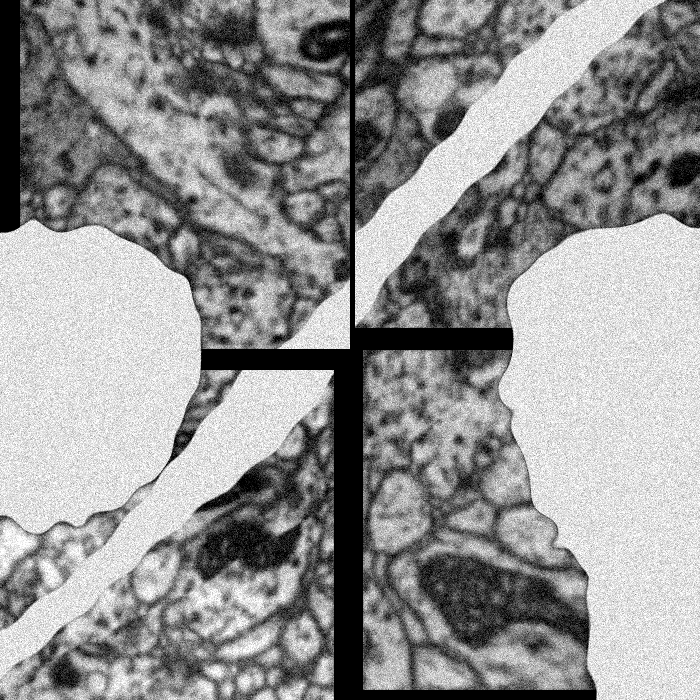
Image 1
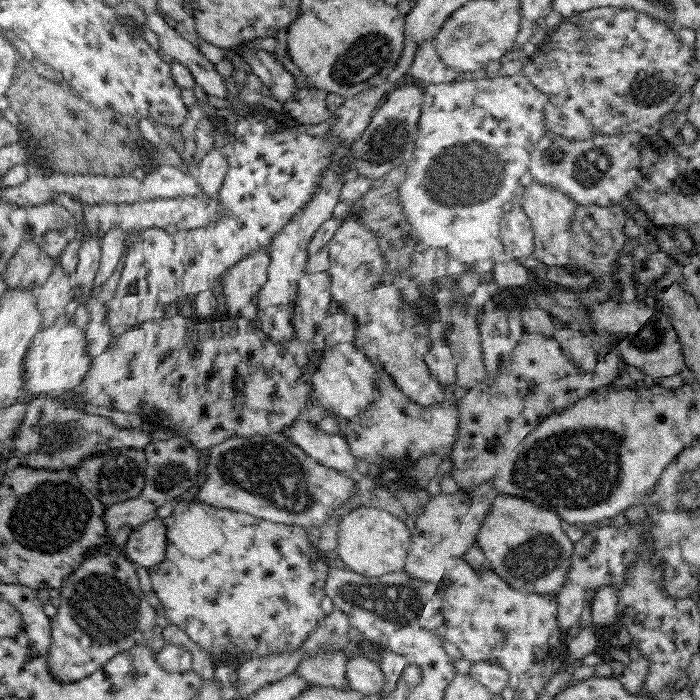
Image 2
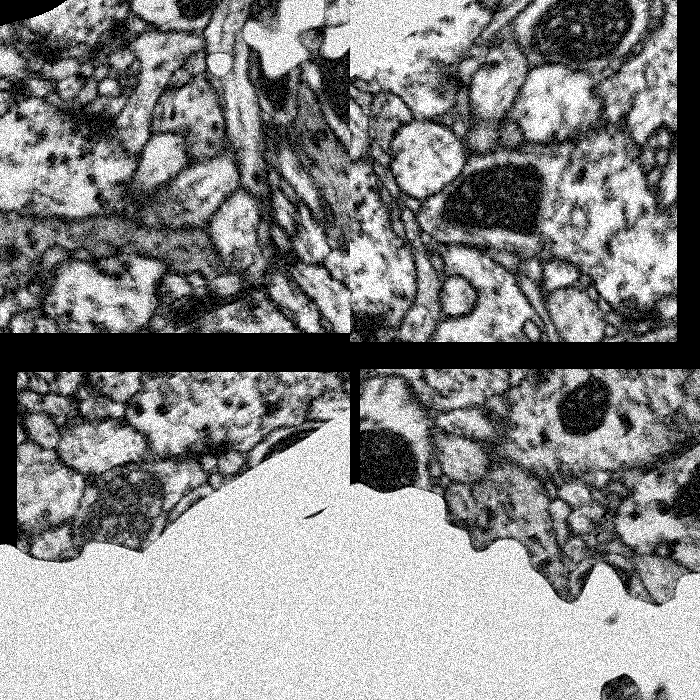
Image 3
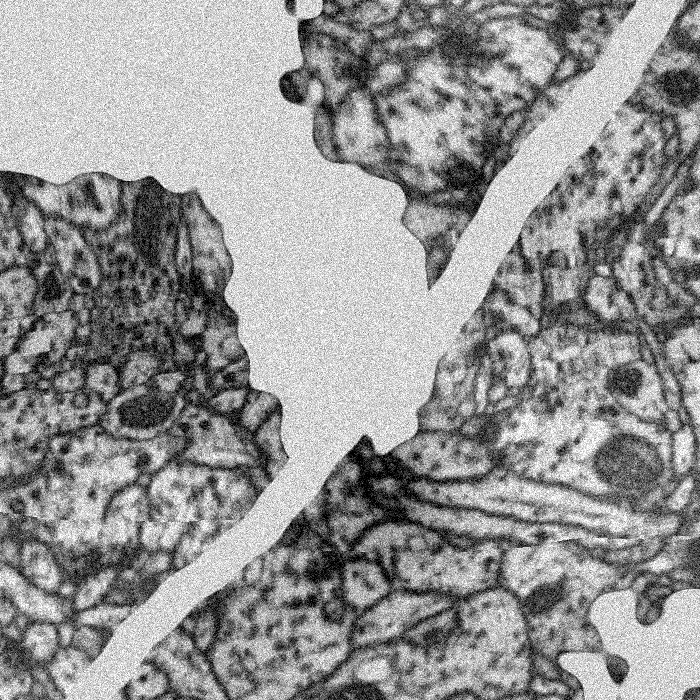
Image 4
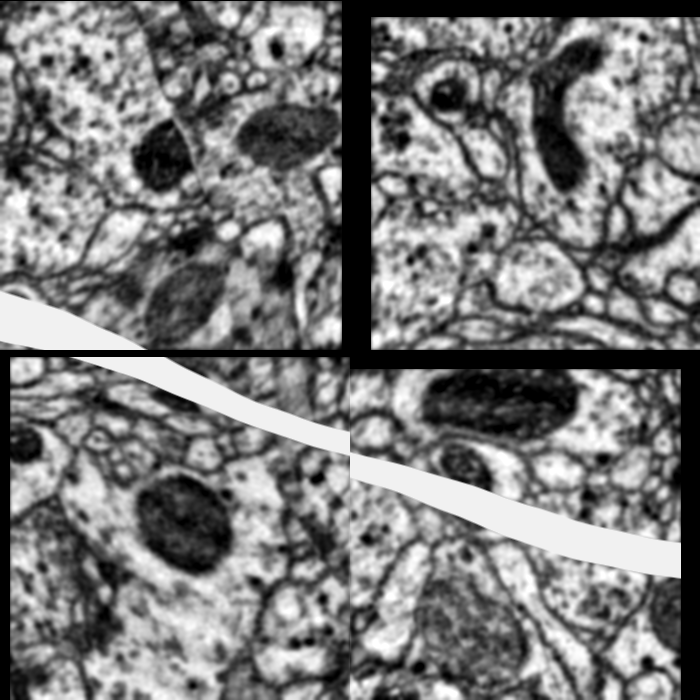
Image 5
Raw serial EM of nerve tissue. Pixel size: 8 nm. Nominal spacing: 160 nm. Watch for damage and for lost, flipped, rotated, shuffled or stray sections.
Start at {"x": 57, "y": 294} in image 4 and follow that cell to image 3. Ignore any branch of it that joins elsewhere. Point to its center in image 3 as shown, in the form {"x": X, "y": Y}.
{"x": 42, "y": 429}

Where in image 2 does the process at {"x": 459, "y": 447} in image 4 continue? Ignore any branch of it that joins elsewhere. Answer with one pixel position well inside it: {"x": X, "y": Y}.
{"x": 344, "y": 381}

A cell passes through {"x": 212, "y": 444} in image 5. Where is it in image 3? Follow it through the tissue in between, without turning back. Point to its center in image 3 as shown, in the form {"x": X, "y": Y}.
{"x": 234, "y": 232}

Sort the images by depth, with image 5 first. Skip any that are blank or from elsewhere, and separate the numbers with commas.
5, 1, 3, 2, 4

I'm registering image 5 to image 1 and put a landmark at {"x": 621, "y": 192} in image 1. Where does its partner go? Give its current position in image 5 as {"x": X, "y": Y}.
{"x": 143, "y": 110}

